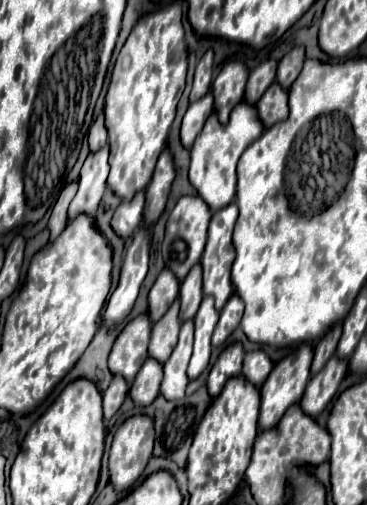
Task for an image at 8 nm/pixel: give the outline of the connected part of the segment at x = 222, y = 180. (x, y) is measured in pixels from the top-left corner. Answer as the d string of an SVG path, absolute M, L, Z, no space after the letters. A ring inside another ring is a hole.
M240 102L236 110L232 110L232 118L228 120L228 126L220 126L220 120L216 118L216 112L210 114L208 122L204 124L204 130L198 134L192 150L190 150L190 184L198 190L198 194L204 198L204 202L210 206L212 212L228 206L236 196L236 162L246 150L248 144L252 144L264 130L264 124L260 118L256 118L256 108L248 106L246 102Z

